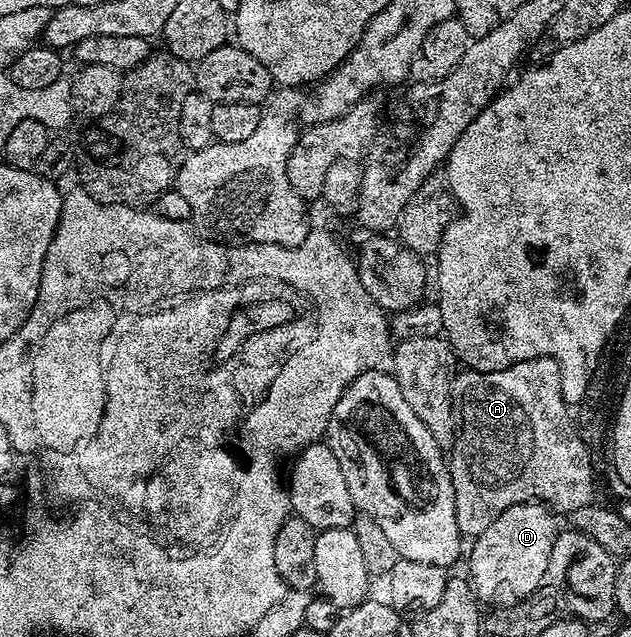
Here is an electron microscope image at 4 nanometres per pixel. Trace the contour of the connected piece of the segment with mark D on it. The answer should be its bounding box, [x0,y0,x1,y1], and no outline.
[466,502,558,605]

